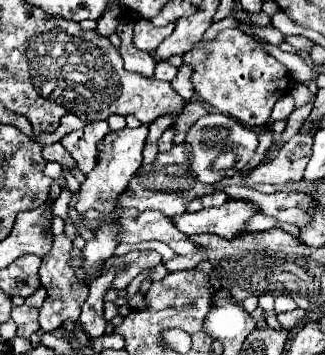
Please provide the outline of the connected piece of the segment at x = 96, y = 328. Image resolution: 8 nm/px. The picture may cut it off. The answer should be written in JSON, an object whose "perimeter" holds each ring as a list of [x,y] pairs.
{"perimeter":[[[123,267],[109,269],[103,277],[91,281],[91,285],[89,285],[89,297],[81,305],[81,315],[77,319],[81,323],[81,327],[85,329],[85,333],[89,335],[89,339],[105,335],[105,325],[107,323],[103,319],[103,295],[105,295],[105,291],[109,291],[109,285],[111,285],[115,273],[121,271],[121,269]]]}

